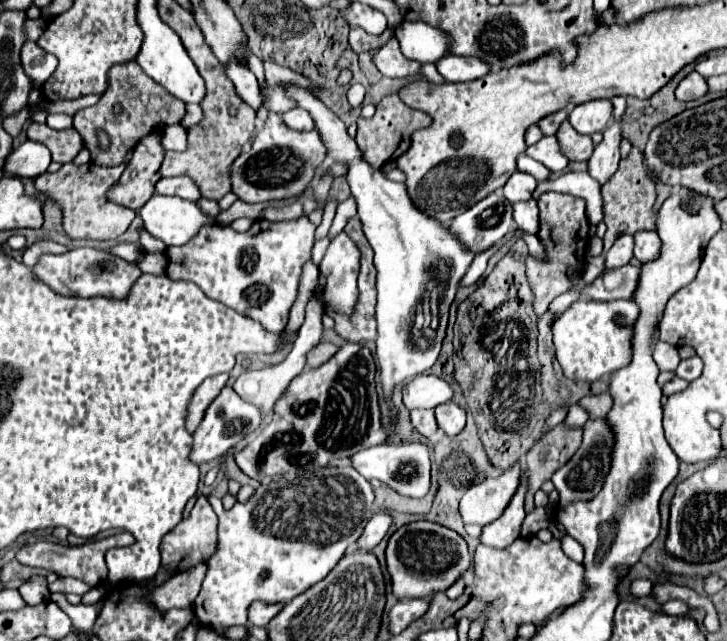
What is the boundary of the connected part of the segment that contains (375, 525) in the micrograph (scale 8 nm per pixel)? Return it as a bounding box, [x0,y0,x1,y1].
[357,512,391,550]

